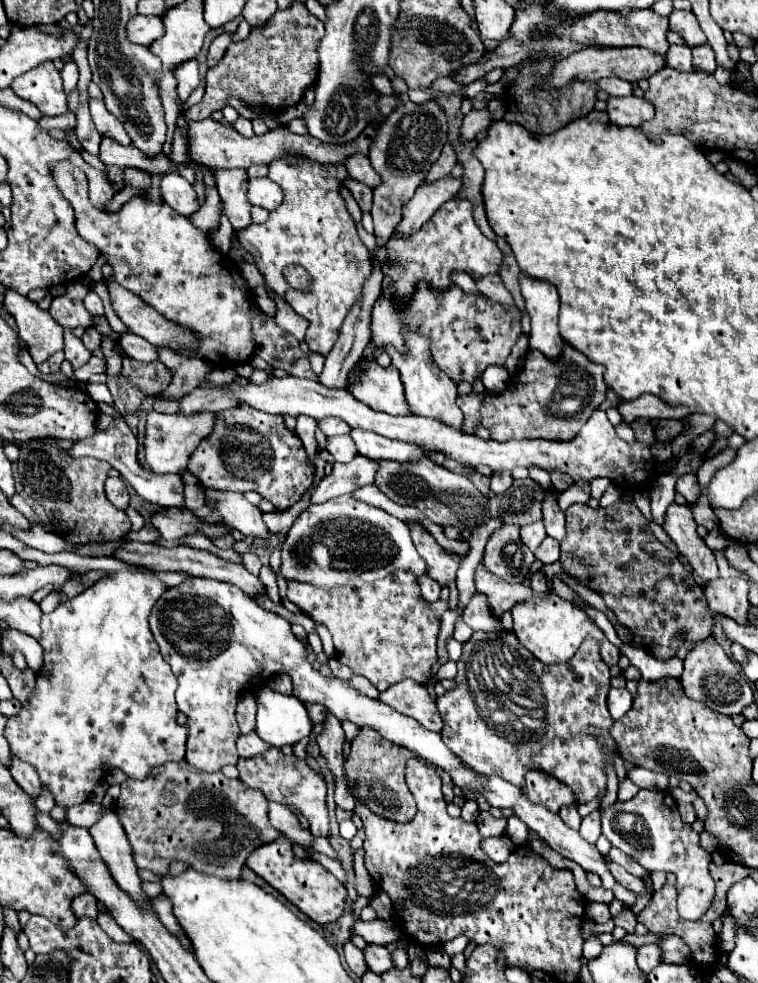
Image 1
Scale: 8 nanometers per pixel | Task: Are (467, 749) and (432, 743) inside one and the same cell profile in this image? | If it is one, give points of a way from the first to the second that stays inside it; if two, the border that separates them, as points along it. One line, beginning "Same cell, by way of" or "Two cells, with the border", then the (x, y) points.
Two cells, with the border (441, 733), (442, 741), (446, 744), (447, 750), (450, 750), (467, 768), (470, 768), (471, 772), (474, 772), (477, 776), (496, 777)

